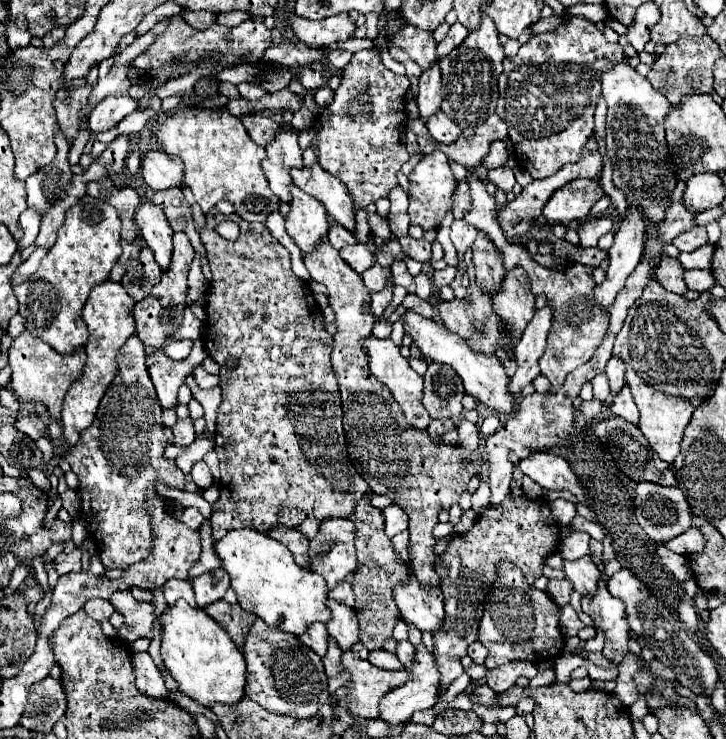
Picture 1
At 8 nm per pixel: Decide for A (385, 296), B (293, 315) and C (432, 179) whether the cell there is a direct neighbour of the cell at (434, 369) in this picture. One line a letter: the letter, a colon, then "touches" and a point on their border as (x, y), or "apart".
A: apart
B: apart
C: apart

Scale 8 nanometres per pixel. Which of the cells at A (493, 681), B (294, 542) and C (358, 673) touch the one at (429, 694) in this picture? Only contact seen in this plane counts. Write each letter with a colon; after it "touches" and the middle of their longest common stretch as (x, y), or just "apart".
A: apart
B: apart
C: touches (390, 690)

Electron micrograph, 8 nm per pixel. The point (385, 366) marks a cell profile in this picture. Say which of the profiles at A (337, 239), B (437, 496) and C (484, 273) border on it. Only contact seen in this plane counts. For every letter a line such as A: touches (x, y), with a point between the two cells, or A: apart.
A: apart
B: touches (387, 387)
C: apart

